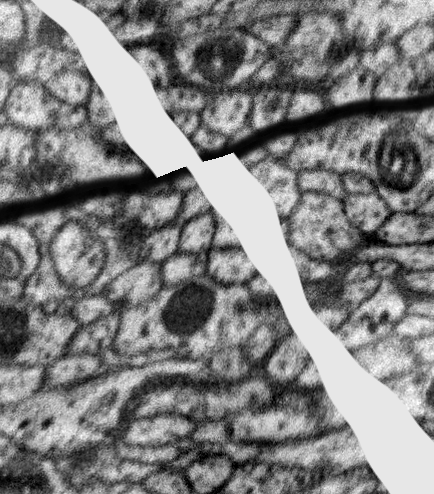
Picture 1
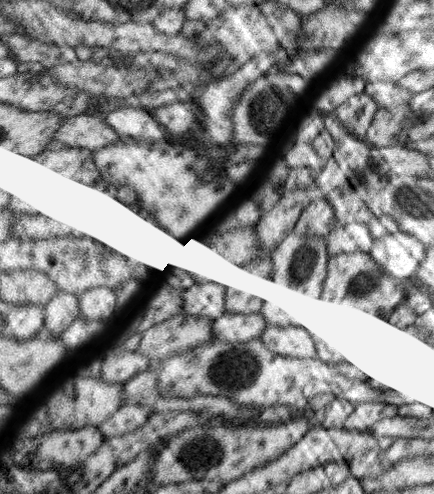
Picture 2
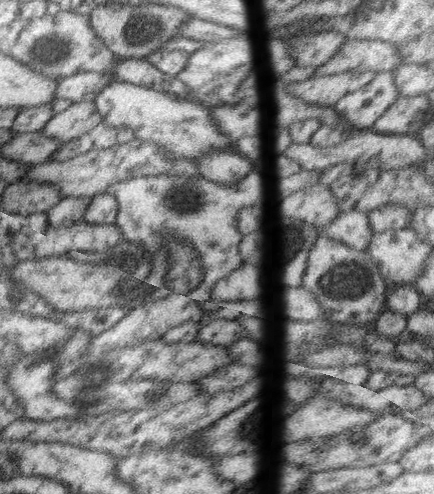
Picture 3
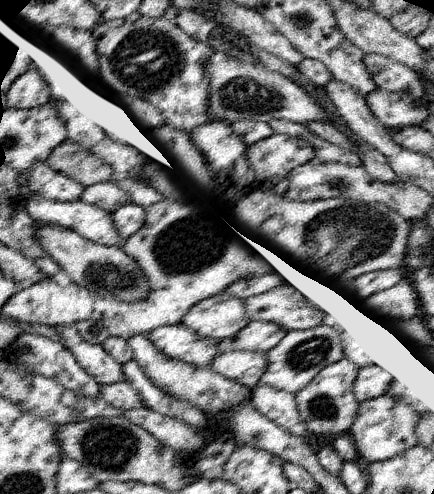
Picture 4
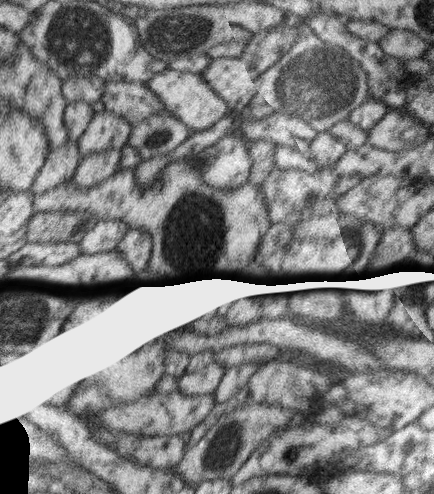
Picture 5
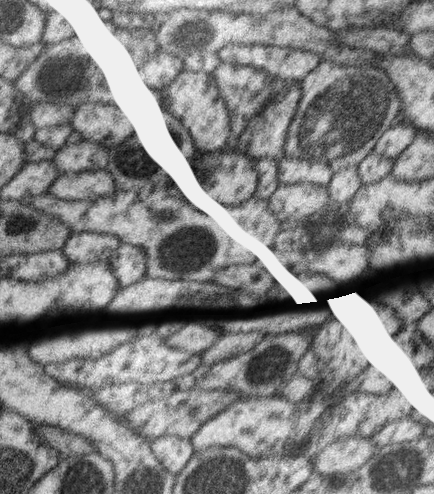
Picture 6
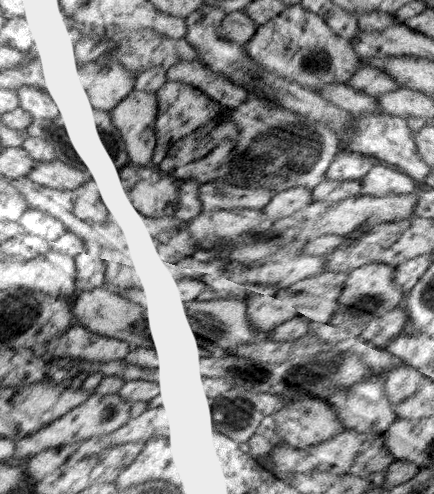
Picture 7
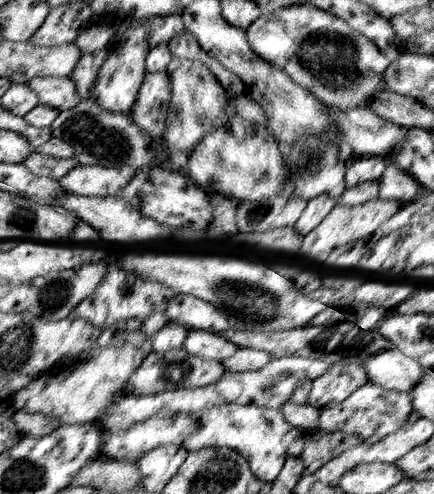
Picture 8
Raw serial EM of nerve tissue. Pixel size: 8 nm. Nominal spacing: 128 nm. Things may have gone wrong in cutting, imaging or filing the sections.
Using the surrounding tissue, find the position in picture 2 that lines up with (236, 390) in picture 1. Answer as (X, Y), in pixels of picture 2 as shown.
(289, 439)

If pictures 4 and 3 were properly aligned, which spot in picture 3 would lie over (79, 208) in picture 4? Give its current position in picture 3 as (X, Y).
(57, 232)

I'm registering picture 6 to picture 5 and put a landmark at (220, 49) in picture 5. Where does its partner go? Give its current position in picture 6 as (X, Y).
(230, 55)

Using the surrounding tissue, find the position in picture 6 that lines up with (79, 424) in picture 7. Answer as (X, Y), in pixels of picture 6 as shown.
(150, 361)

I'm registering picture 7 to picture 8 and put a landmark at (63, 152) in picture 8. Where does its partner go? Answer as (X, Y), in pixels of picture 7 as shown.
(46, 150)

